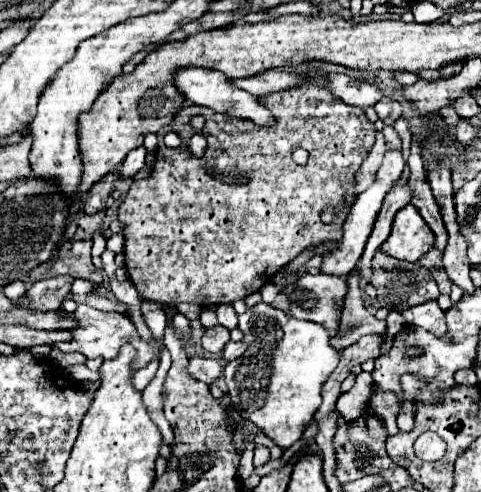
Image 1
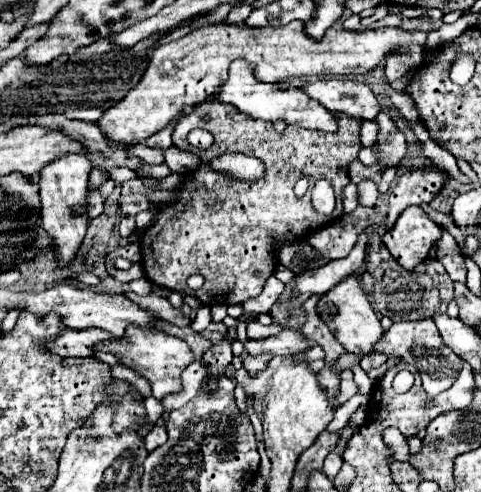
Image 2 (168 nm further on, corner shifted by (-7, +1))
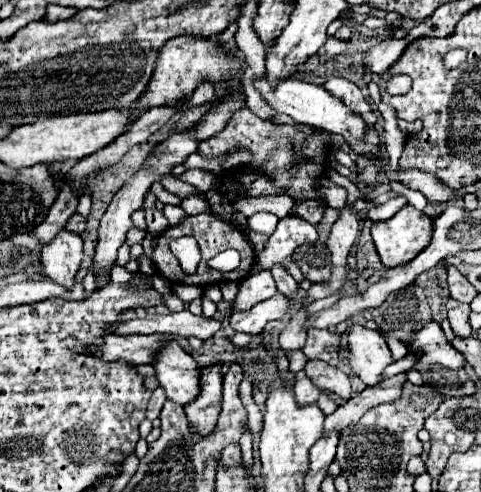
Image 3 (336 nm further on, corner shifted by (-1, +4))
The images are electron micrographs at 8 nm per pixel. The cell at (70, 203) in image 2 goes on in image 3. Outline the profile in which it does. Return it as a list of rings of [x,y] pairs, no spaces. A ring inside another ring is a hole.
[[[61,230],[57,238],[45,246],[41,254],[41,262],[45,268],[45,274],[61,284],[65,290],[71,290],[75,286],[75,274],[81,266],[83,258],[83,240],[79,234]]]

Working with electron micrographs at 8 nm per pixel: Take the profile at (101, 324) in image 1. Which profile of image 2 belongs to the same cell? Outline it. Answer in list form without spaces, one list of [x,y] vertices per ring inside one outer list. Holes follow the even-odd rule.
[[[129,325],[119,339],[109,339],[109,341],[99,341],[93,345],[95,351],[107,351],[113,353],[123,365],[131,367],[139,375],[143,375],[153,389],[153,397],[163,399],[167,393],[177,393],[181,391],[181,371],[193,361],[193,353],[187,347],[183,339],[177,339],[173,335],[167,335],[161,329],[143,329],[139,325]]]

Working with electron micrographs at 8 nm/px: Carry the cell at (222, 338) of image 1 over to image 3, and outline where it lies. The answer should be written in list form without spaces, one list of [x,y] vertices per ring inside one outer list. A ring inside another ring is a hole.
[[[209,366],[201,370],[201,394],[197,400],[185,406],[185,416],[195,436],[203,438],[213,432],[221,412],[221,366]]]

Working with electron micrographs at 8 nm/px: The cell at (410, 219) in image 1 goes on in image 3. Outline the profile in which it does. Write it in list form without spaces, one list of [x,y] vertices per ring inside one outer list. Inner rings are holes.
[[[411,204],[401,208],[393,218],[371,226],[373,244],[385,268],[401,266],[423,252],[431,242],[433,220]]]

